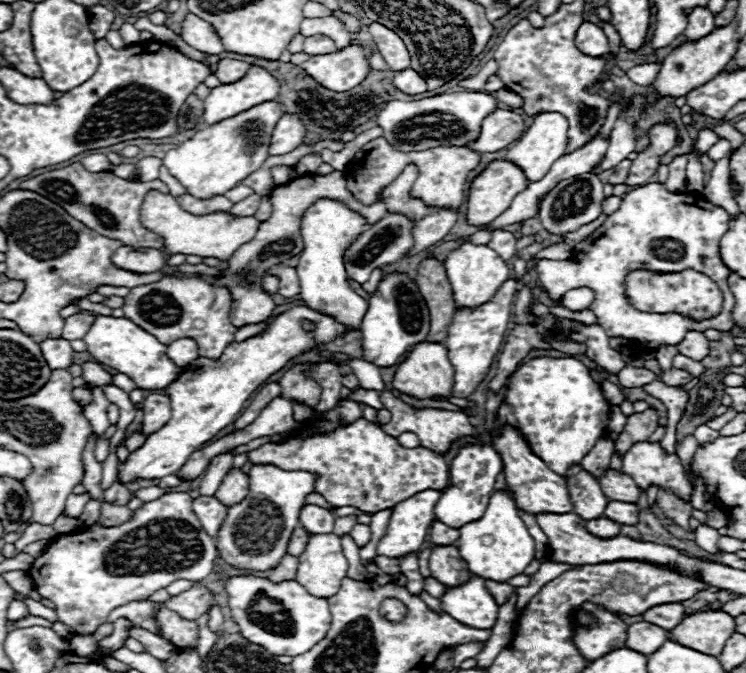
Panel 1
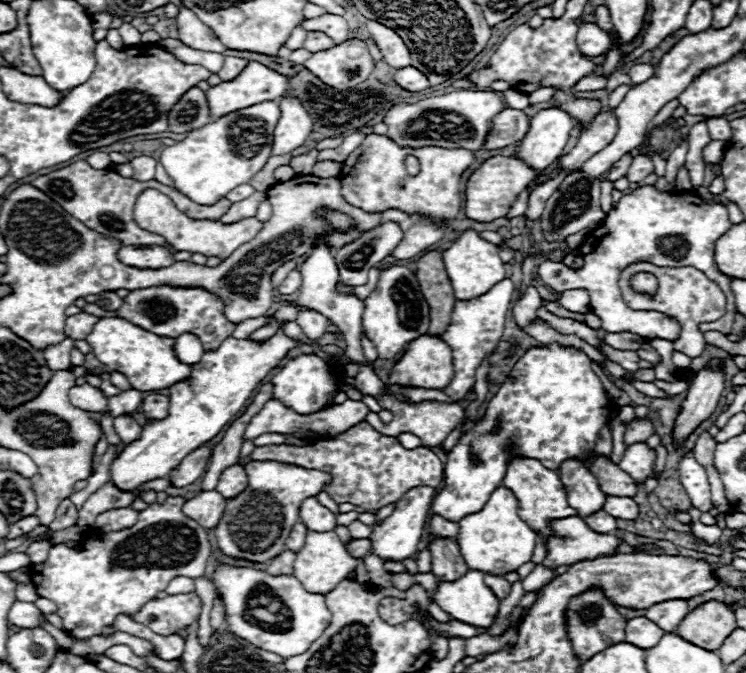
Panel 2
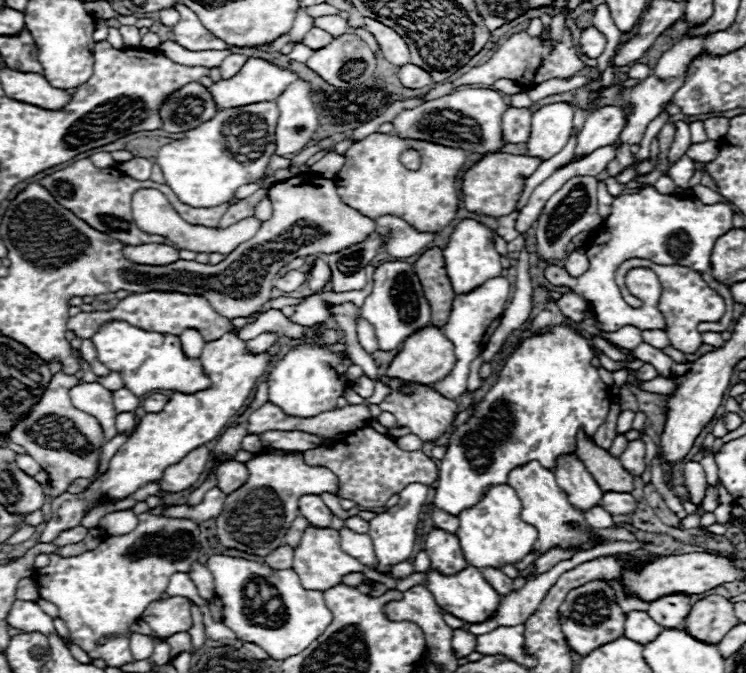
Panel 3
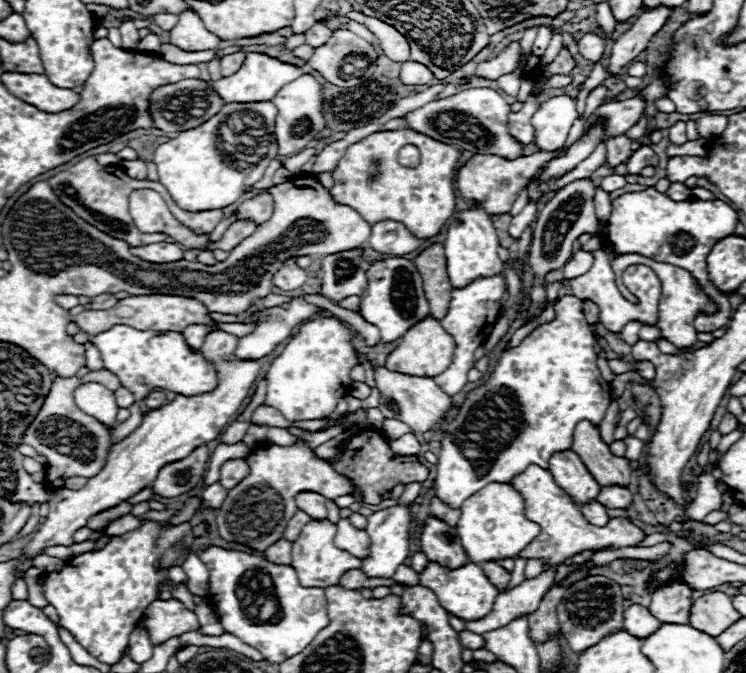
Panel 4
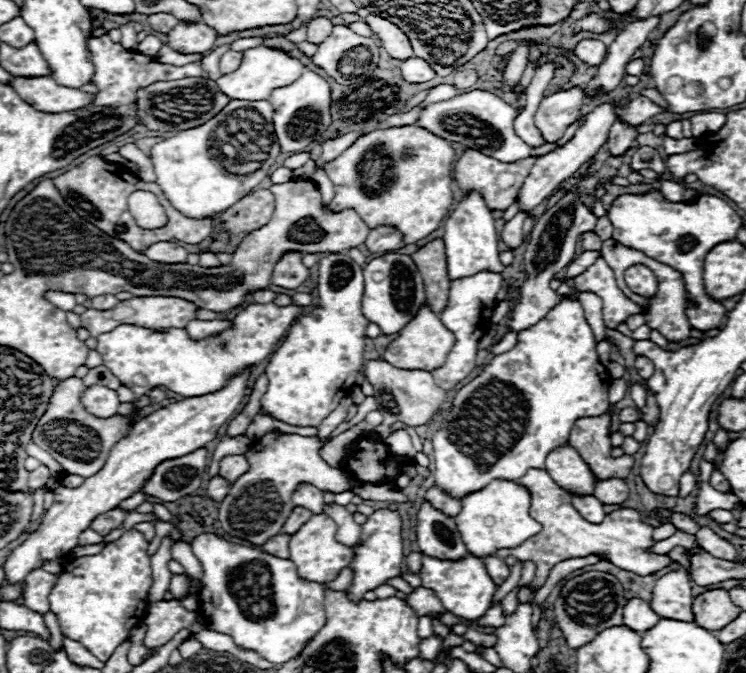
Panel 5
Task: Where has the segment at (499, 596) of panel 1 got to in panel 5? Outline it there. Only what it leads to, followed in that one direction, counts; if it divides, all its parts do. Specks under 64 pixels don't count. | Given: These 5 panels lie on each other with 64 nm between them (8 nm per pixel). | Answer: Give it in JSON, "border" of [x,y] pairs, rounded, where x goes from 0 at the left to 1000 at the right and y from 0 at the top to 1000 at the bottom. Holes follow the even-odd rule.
{"border":[[[651,826],[651,829],[649,829],[649,838],[651,838],[654,853],[660,856],[660,862],[662,862],[668,871],[684,856],[684,841],[681,841],[676,832],[670,832],[668,826]]]}

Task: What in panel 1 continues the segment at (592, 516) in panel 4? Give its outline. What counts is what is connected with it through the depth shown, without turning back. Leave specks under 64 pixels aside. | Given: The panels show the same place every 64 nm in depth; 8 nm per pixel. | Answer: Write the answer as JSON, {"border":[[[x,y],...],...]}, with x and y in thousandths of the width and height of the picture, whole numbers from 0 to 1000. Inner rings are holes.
{"border":[[[804,767],[799,773],[788,773],[786,776],[786,788],[802,799],[820,799],[826,793],[831,793],[831,779],[826,779],[823,773]]]}

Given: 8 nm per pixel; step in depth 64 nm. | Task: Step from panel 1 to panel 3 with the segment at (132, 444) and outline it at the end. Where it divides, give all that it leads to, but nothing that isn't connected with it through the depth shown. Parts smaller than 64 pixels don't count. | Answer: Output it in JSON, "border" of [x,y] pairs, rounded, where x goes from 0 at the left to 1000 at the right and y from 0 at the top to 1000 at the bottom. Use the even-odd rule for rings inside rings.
{"border":[[[161,612],[155,618],[155,636],[158,636],[158,642],[177,639],[180,636],[180,615],[177,612]]]}

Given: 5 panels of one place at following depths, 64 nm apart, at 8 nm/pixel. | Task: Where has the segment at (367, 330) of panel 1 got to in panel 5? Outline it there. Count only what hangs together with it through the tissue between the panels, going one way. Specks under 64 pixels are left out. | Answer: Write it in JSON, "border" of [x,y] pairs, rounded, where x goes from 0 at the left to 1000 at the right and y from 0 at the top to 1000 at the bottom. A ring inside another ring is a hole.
{"border":[[[520,374],[515,380],[499,383],[488,395],[488,440],[485,440],[485,467],[509,484],[515,496],[531,496],[542,487],[544,478],[560,464],[560,458],[571,449],[566,410],[558,401],[558,392],[547,377]]]}

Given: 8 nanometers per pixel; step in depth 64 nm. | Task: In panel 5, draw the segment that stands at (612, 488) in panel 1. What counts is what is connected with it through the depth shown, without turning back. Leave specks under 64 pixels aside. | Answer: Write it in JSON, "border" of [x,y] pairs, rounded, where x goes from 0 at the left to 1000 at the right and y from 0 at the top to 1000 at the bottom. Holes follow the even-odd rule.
{"border":[[[810,612],[796,621],[777,621],[772,624],[764,642],[764,663],[775,669],[775,675],[786,684],[791,698],[804,710],[812,713],[818,707],[839,710],[847,692],[828,692],[828,684],[818,678],[818,645],[820,615]]]}

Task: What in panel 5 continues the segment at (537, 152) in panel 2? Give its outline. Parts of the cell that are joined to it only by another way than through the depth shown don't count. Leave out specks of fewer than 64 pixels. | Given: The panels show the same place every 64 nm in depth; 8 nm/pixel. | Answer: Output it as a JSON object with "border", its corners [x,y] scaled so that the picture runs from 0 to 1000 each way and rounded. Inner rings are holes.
{"border":[[[767,128],[761,134],[751,134],[727,146],[718,163],[718,190],[724,193],[732,211],[748,211],[759,190],[777,178],[777,163],[783,155],[783,134],[777,128]]]}

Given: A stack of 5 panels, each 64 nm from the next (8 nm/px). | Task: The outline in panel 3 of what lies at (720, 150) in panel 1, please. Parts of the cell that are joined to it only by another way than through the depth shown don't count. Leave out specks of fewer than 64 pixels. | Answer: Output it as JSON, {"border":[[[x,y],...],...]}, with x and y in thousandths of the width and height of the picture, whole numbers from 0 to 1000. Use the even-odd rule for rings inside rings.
{"border":[[[946,208],[946,211],[936,211],[936,214],[925,214],[925,220],[920,223],[920,232],[936,238],[936,241],[952,241],[957,238],[962,229],[962,211],[960,208]]]}

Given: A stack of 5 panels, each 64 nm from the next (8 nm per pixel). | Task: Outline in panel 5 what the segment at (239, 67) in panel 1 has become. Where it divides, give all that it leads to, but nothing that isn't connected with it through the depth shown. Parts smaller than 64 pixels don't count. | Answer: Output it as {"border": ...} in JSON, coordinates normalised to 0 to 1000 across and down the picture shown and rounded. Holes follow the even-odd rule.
{"border":[[[306,74],[298,86],[295,86],[295,107],[298,110],[308,110],[314,107],[324,92],[324,77],[314,77],[314,74]]]}

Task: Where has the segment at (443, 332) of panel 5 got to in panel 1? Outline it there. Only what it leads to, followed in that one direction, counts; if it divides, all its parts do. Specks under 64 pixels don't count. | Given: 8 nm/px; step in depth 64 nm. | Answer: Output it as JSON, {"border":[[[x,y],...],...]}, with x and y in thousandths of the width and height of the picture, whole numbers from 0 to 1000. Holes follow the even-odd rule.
{"border":[[[571,505],[563,511],[555,511],[555,517],[547,523],[547,529],[534,541],[528,565],[525,565],[525,574],[534,582],[542,582],[542,585],[563,591],[563,594],[579,591],[579,588],[601,591],[606,571],[609,571],[609,547],[601,535],[598,514],[595,511],[579,511]]]}

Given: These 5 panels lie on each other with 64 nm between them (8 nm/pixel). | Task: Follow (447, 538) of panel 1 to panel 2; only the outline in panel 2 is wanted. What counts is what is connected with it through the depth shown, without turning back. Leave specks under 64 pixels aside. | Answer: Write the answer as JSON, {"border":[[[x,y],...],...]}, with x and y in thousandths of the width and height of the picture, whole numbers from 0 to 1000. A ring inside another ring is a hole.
{"border":[[[579,764],[576,788],[582,796],[590,796],[590,799],[611,799],[614,796],[614,776],[603,776],[603,773],[590,770],[587,764]]]}

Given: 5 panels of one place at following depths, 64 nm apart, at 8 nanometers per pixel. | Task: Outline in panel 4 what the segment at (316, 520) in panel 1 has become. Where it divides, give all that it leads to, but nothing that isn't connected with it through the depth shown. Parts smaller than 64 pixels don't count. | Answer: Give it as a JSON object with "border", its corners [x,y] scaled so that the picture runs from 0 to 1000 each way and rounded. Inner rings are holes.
{"border":[[[402,731],[397,737],[397,749],[402,758],[408,758],[416,770],[437,770],[437,740],[424,731]]]}

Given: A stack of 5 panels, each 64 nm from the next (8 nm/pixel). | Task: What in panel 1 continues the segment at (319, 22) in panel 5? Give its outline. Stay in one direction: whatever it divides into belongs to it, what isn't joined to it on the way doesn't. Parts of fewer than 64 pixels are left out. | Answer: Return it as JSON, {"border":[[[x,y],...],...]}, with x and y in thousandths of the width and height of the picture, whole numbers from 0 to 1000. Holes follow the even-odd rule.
{"border":[[[413,53],[410,62],[408,62],[408,77],[416,80],[416,83],[424,83],[424,80],[440,80],[440,77],[450,77],[450,68],[448,62],[440,56],[440,53]]]}

